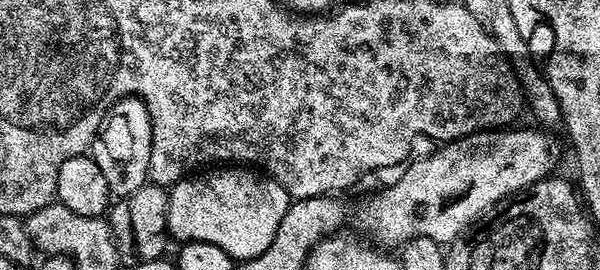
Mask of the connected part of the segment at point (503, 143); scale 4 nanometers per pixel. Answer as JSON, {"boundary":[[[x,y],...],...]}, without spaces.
{"boundary":[[[520,127],[517,131],[476,131],[472,135],[463,135],[451,143],[437,146],[437,151],[425,159],[413,158],[389,187],[384,187],[377,195],[370,196],[357,209],[357,221],[377,239],[377,244],[385,243],[380,244],[385,248],[403,245],[414,237],[430,237],[435,243],[451,244],[452,240],[457,239],[467,227],[471,227],[481,215],[491,211],[500,200],[549,178],[555,172],[552,170],[555,169],[556,158],[560,155],[560,147],[556,144],[555,137],[547,135],[547,130],[532,127]]]}

